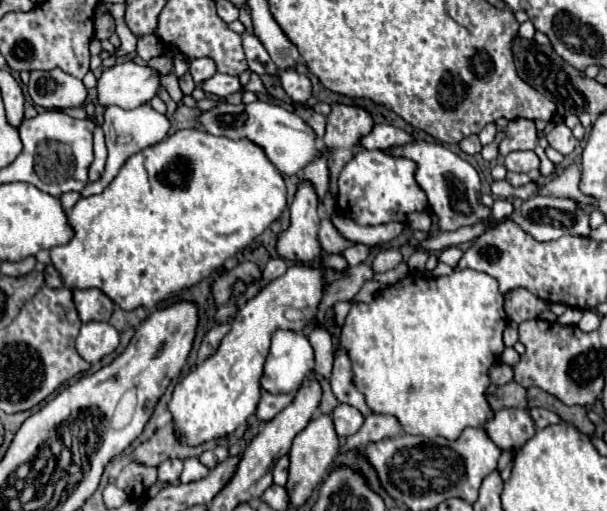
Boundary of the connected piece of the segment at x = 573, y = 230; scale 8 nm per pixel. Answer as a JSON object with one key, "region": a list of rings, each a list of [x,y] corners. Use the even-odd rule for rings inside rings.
{"region":[[[534,194],[518,210],[512,212],[516,220],[528,234],[536,240],[556,240],[560,236],[588,236],[588,214],[576,210],[570,198],[550,198]]]}

